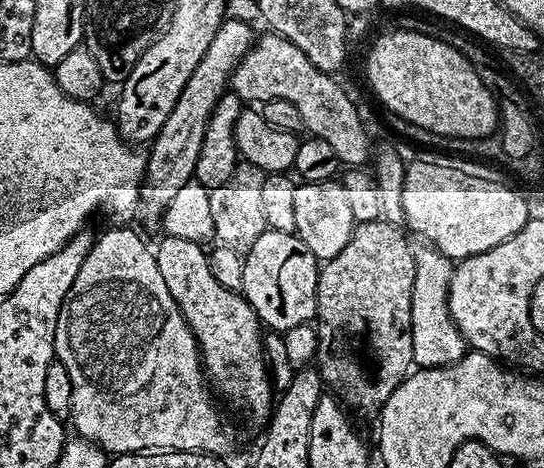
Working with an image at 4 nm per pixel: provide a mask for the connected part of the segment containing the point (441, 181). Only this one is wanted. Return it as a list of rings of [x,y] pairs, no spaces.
[[[420,158],[405,165],[402,212],[407,229],[439,254],[459,260],[478,256],[478,252],[490,252],[490,248],[502,244],[502,240],[510,240],[514,232],[528,223],[528,202],[518,191],[492,178],[467,174],[460,167],[463,165],[447,166],[444,163],[447,161],[436,161],[440,162]]]

